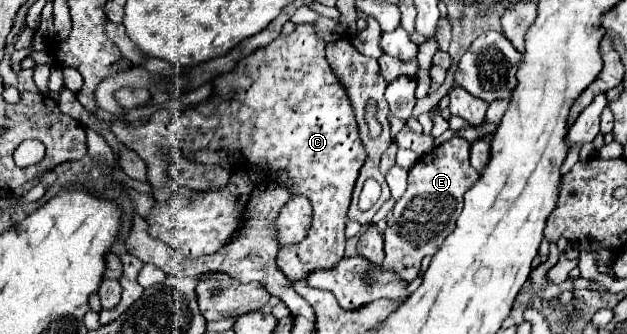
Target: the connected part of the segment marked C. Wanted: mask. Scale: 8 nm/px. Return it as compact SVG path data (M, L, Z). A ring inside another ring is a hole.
M313 23L297 25L293 33L279 35L267 47L261 47L243 61L239 61L233 71L215 77L211 95L205 101L197 103L195 107L185 109L175 121L171 109L157 109L145 125L131 127L120 121L108 123L119 141L141 155L141 159L147 164L148 181L155 187L157 187L157 177L165 173L167 166L163 151L173 148L174 145L180 145L186 157L199 150L223 150L229 155L239 153L241 163L245 161L247 167L265 165L267 167L265 173L277 177L277 181L289 189L291 197L295 195L307 197L313 207L311 227L307 237L301 243L279 247L277 253L277 265L287 279L291 281L305 279L311 269L329 269L331 265L337 265L337 261L343 257L347 241L345 221L351 203L351 193L367 153L359 139L359 129L345 87L331 71L325 59L325 41L317 35ZM291 167L297 167L297 175L291 171Z

